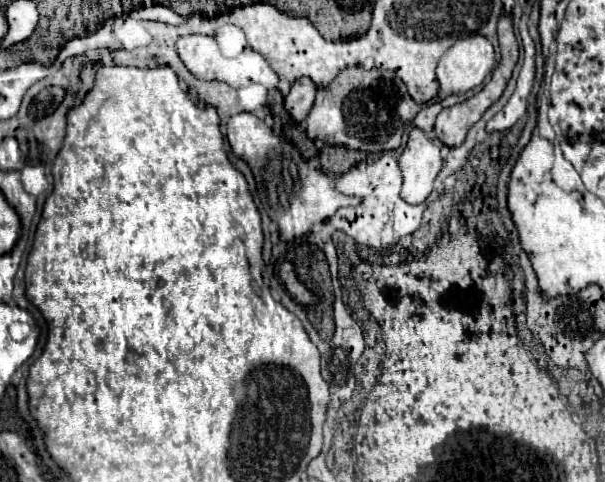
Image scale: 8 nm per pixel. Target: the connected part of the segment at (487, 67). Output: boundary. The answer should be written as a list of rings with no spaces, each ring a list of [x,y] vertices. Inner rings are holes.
[[[483,35],[459,39],[439,61],[437,81],[441,83],[439,97],[467,93],[483,83],[495,65],[493,45]]]

